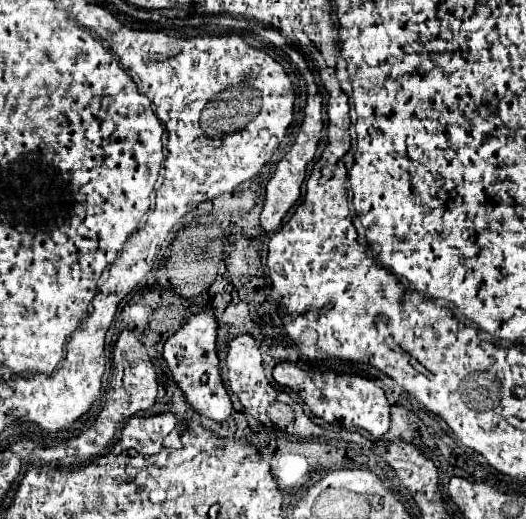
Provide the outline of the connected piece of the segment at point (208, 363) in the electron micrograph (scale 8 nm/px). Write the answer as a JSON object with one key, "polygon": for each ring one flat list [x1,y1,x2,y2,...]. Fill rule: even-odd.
{"polygon":[[212,309,192,315,182,329,168,337,164,343,164,359,174,375,174,381,184,391,186,401,200,413,214,421,224,421,232,411,232,401,220,377,220,361,216,349,218,319]]}

